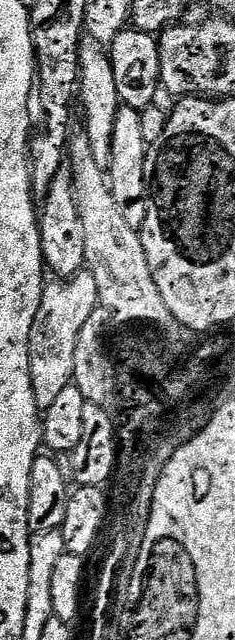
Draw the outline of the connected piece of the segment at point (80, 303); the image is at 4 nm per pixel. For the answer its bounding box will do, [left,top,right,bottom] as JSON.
[31,272,100,412]

